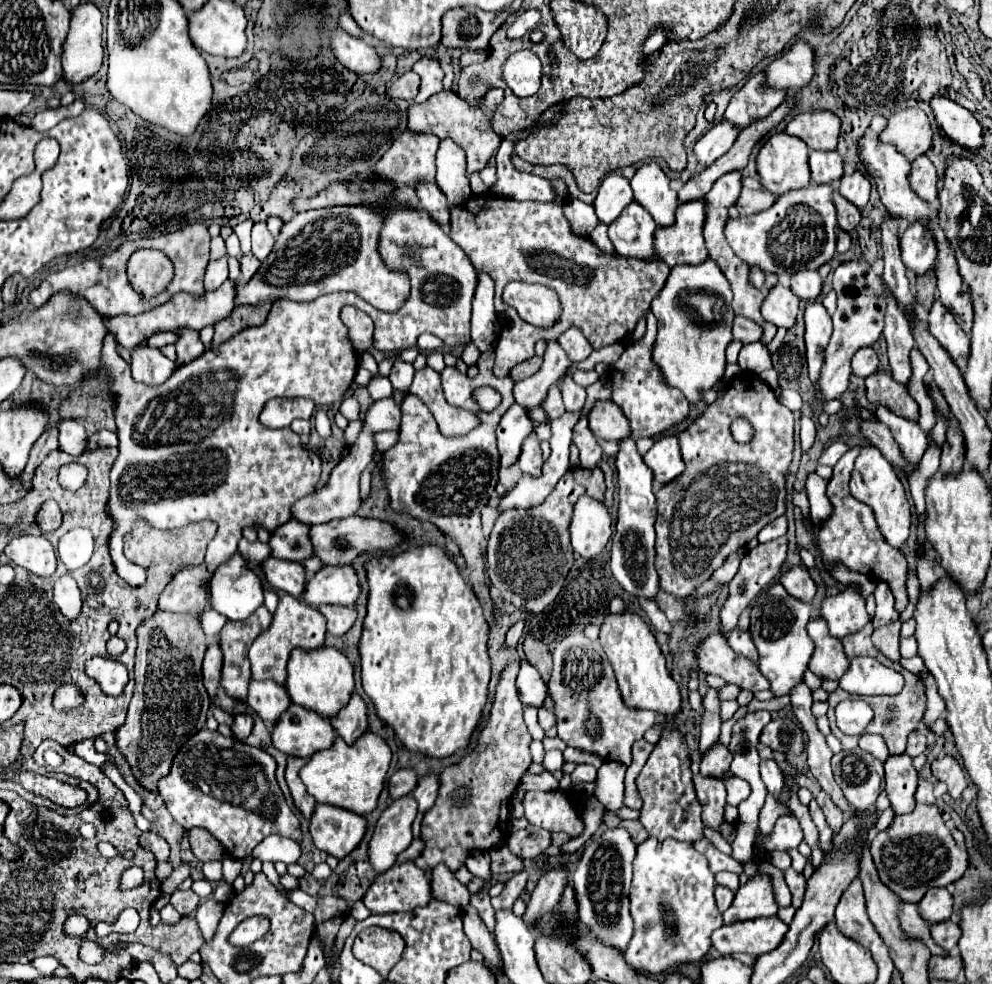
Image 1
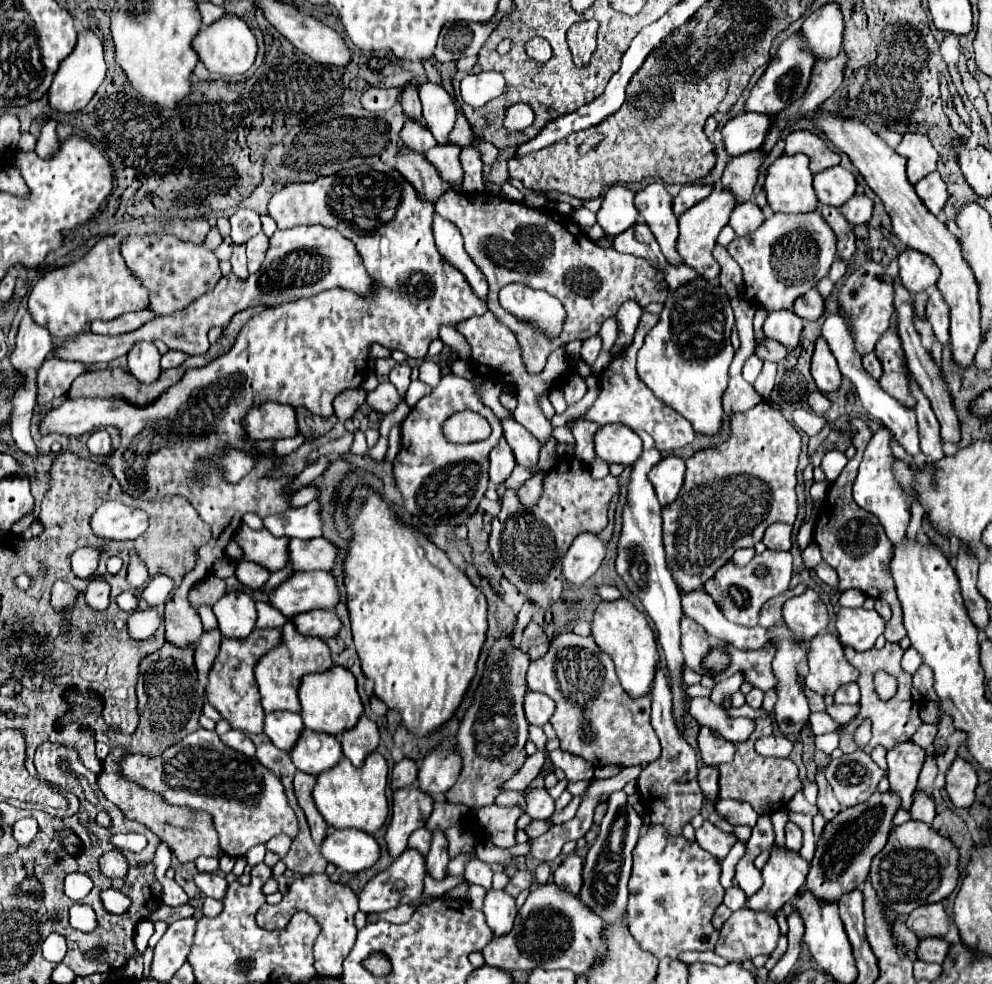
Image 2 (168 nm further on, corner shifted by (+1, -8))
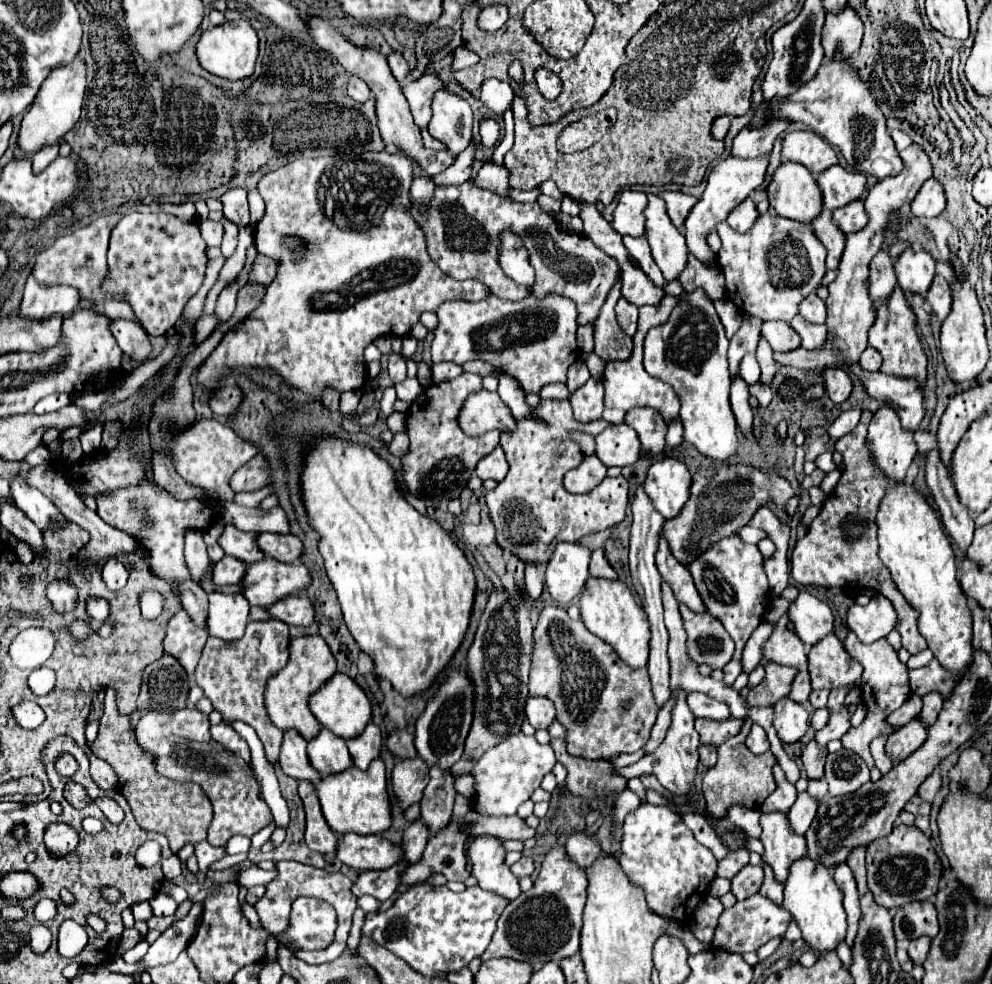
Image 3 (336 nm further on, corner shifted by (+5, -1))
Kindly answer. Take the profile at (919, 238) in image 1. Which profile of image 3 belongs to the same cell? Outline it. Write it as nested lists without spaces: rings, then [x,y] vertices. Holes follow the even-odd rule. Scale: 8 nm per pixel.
[[[908,247],[896,259],[894,267],[898,275],[898,285],[910,293],[924,295],[934,279],[934,259],[924,249],[914,251],[912,247]]]

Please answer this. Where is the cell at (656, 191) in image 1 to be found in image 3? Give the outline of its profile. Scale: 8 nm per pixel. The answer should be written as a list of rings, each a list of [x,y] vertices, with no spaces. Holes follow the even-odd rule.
[[[648,193],[648,205],[646,205],[646,237],[652,249],[652,257],[664,277],[668,281],[674,281],[682,269],[686,267],[686,239],[684,233],[670,223],[670,217],[666,215],[666,203],[654,193]]]

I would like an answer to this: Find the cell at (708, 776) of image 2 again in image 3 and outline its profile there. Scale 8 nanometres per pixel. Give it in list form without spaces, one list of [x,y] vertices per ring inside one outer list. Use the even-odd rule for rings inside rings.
[[[700,745],[698,753],[700,753],[700,763],[702,763],[702,765],[704,765],[706,769],[714,767],[714,763],[716,763],[716,747],[708,747],[708,745]]]

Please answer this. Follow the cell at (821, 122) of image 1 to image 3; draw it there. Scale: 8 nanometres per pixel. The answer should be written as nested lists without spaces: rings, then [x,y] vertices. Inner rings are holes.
[[[792,131],[782,141],[782,161],[802,163],[812,175],[838,163],[836,151],[812,131]]]

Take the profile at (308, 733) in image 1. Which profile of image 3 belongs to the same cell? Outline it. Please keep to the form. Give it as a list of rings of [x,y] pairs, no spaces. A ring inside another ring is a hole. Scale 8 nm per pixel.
[[[324,727],[320,729],[320,733],[316,737],[312,737],[308,741],[308,759],[310,759],[310,765],[322,777],[340,773],[352,765],[352,757],[346,749],[344,739],[336,737],[332,731],[328,731]]]

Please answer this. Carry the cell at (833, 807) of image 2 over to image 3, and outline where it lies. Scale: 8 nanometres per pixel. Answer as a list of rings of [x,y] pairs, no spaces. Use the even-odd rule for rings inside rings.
[[[814,739],[804,747],[804,753],[802,753],[802,763],[806,767],[806,773],[808,773],[808,779],[812,781],[818,781],[824,777],[824,761],[826,761],[826,747],[818,745]]]

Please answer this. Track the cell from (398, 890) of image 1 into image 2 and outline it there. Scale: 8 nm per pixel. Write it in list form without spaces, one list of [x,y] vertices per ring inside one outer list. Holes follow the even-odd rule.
[[[406,848],[386,870],[378,872],[360,892],[360,910],[370,914],[370,912],[384,912],[388,908],[396,908],[400,904],[408,904],[412,900],[420,900],[422,896],[422,880],[426,876],[426,866],[424,866],[424,856],[414,850]]]

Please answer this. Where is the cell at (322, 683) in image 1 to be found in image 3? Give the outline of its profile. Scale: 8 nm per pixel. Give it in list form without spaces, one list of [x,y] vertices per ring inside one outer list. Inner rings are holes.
[[[334,673],[326,683],[322,683],[322,687],[314,691],[314,695],[310,695],[308,707],[322,727],[330,729],[334,735],[342,739],[358,735],[370,721],[370,701],[366,693],[354,683],[354,679],[350,679],[344,673]]]

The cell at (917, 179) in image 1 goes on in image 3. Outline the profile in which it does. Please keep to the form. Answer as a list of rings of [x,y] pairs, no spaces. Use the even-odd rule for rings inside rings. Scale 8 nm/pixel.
[[[930,177],[918,191],[918,195],[914,197],[914,201],[910,203],[912,207],[912,215],[916,217],[936,217],[944,211],[946,207],[946,195],[944,195],[944,187],[938,179]]]

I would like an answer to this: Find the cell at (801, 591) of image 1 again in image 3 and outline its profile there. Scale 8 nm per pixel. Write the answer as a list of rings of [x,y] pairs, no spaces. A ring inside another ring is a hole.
[[[800,591],[800,595],[790,603],[788,619],[794,625],[794,633],[808,647],[820,641],[824,635],[832,633],[834,629],[834,617],[830,607],[808,591]]]

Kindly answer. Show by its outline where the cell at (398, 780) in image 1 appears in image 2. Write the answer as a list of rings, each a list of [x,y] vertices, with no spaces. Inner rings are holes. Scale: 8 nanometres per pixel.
[[[404,758],[400,762],[394,764],[392,770],[392,788],[404,788],[404,786],[412,786],[418,780],[418,766],[414,760]]]

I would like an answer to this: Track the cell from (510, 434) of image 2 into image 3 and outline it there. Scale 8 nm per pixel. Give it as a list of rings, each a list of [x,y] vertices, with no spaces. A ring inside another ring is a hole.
[[[486,389],[466,399],[458,421],[468,435],[480,435],[480,431],[492,429],[514,431],[516,427],[512,411],[502,403],[498,393],[490,393]]]

